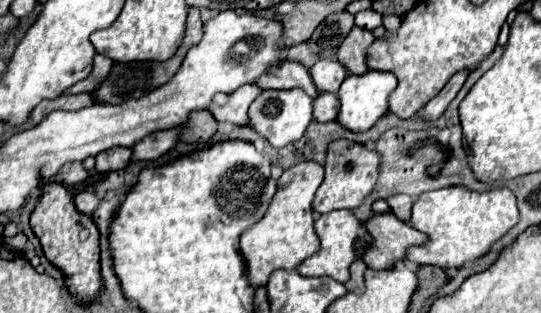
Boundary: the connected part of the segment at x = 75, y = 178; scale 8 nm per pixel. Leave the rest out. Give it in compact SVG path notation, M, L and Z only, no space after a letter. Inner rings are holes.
M69 162L69 164L65 164L65 166L57 172L57 176L53 178L53 182L59 182L59 184L63 184L63 186L69 188L69 186L75 186L75 184L83 182L87 176L89 176L89 174L87 174L87 170L83 168L81 162Z

